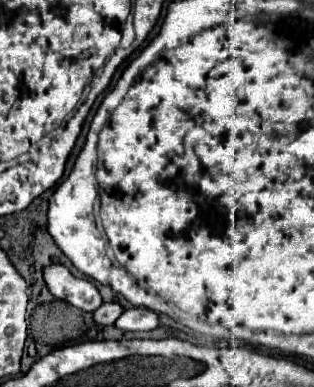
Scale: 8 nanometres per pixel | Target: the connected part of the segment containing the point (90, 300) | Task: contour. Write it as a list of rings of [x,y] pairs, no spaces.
[[[50,266],[44,268],[44,280],[48,290],[66,302],[70,302],[76,308],[82,308],[86,312],[94,312],[104,300],[96,286],[90,280],[76,278],[70,274],[66,266]]]

